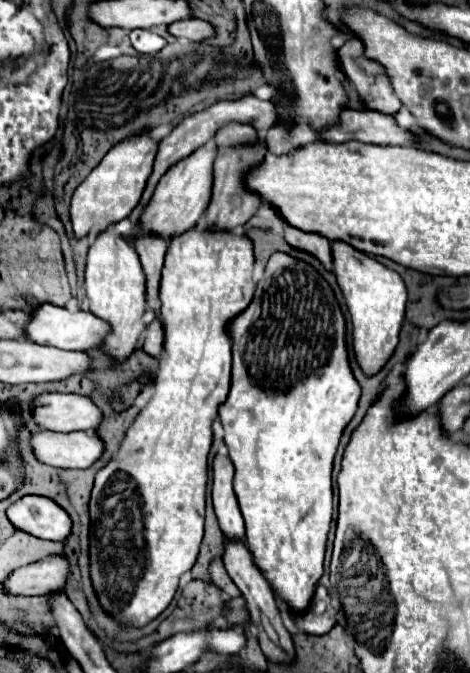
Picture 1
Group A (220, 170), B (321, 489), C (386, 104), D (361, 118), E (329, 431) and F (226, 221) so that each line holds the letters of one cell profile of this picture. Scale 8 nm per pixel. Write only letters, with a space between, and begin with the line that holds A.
A F
B E
C
D

